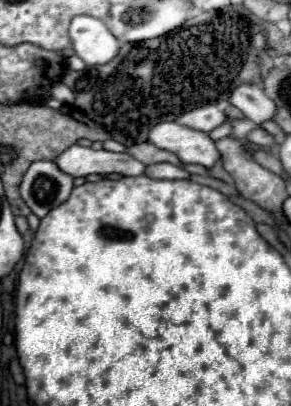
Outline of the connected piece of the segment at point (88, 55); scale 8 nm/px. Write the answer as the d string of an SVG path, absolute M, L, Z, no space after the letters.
M75 16L69 26L69 36L75 54L87 66L101 66L111 62L117 56L117 50L121 50L117 38L109 34L109 28L93 16Z

